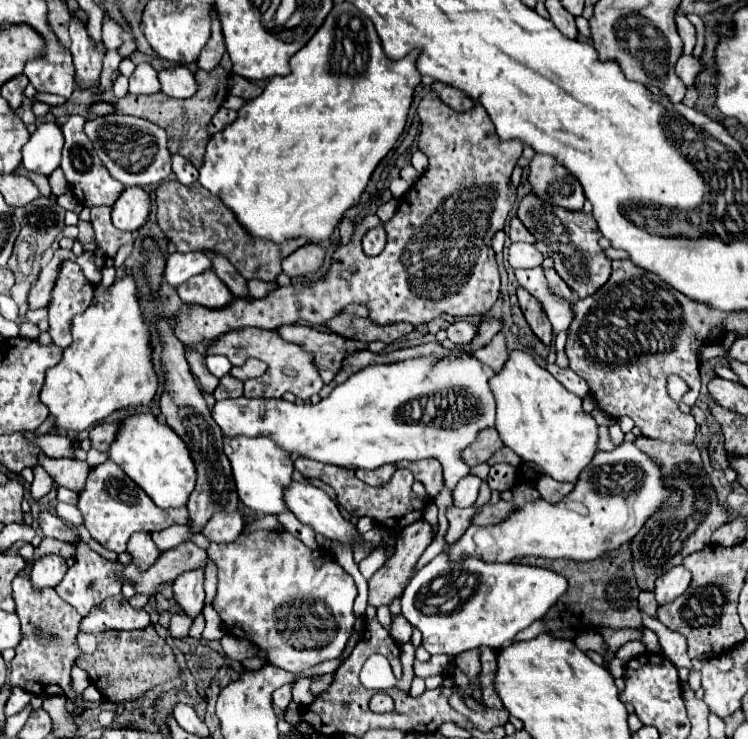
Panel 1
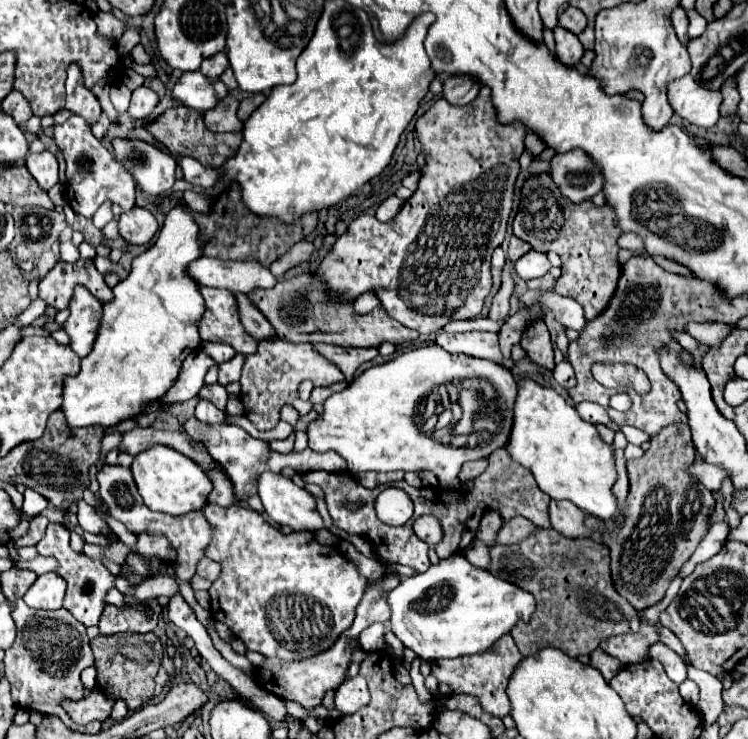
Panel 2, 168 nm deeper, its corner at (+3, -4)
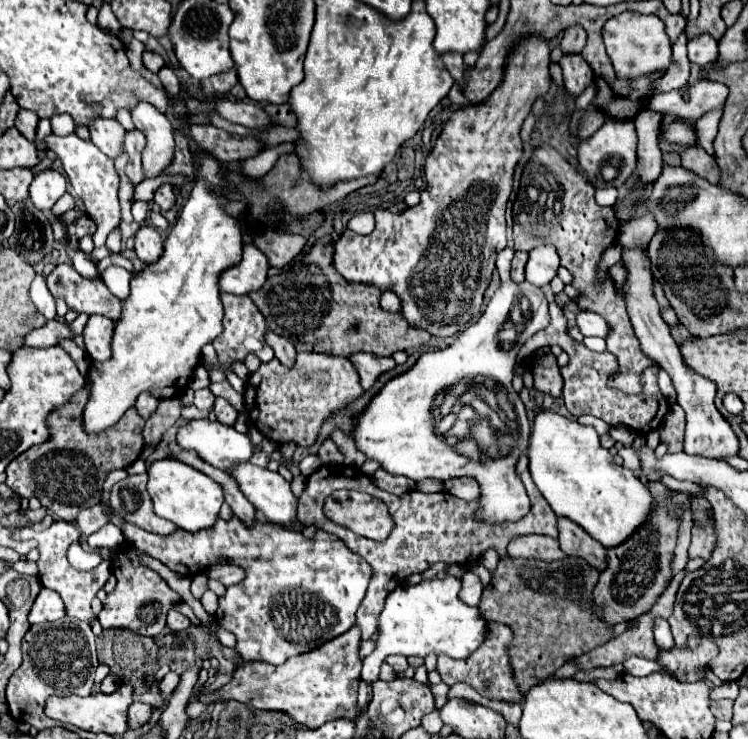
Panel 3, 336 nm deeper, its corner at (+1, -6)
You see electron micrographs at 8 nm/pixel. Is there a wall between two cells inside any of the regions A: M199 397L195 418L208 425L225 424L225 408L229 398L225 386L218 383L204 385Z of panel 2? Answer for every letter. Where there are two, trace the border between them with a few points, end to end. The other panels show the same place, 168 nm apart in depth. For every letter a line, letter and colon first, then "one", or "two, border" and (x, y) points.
A: two, border (200, 398), (207, 398), (224, 411)

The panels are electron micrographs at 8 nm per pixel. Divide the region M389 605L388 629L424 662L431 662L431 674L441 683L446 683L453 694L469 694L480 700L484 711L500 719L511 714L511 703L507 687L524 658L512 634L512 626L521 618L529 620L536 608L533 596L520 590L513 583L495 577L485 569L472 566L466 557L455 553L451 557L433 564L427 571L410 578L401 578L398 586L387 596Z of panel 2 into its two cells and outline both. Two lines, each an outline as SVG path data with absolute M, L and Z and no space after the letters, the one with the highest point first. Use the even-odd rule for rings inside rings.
M458 553L431 565L423 573L401 578L398 586L388 593L387 603L390 612L388 629L404 644L404 648L413 651L424 662L484 653L502 635L510 632L518 620L529 620L536 608L533 596L527 591L485 569L472 566L466 557Z
M509 632L502 635L496 643L491 645L484 653L477 653L455 659L439 659L431 662L431 674L441 683L446 683L452 689L453 694L469 694L480 700L484 711L495 715L500 719L511 714L511 703L507 694L507 687L514 674L514 670L519 667L523 659L520 654L512 634Z

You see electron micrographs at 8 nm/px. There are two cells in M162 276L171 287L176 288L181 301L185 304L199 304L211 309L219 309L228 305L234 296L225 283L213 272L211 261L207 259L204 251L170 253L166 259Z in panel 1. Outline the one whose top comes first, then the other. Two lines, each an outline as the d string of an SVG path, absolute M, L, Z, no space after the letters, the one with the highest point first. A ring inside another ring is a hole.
M204 251L176 252L167 257L162 276L171 287L177 288L193 275L207 270L212 270L212 266Z
M213 270L193 275L176 290L185 304L199 304L211 309L225 307L234 296Z

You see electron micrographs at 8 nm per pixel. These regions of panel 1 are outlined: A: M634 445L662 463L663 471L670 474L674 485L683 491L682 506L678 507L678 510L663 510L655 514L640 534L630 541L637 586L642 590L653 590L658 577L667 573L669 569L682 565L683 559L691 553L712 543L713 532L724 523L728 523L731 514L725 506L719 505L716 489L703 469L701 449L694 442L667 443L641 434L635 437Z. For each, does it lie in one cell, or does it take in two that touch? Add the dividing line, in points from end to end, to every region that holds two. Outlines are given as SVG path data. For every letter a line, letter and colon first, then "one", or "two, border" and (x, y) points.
A: one

